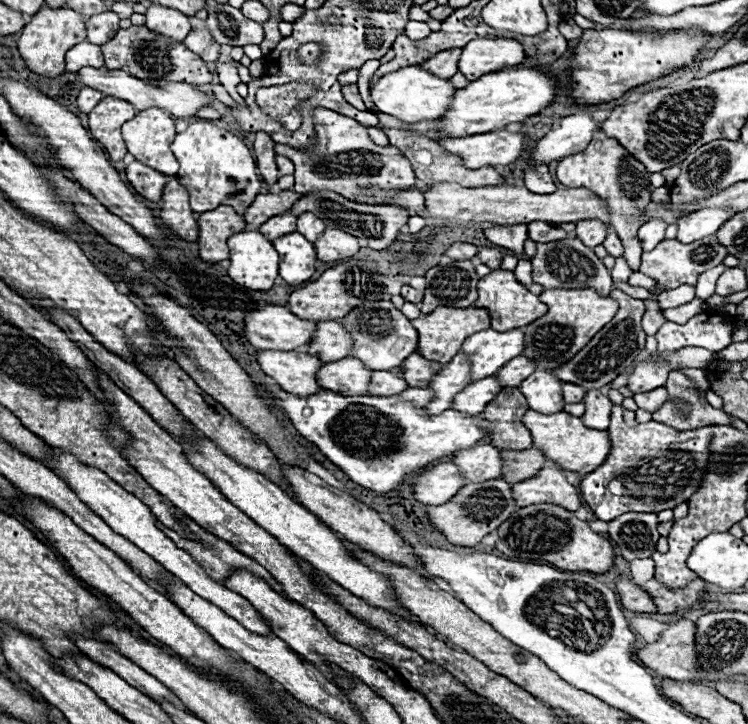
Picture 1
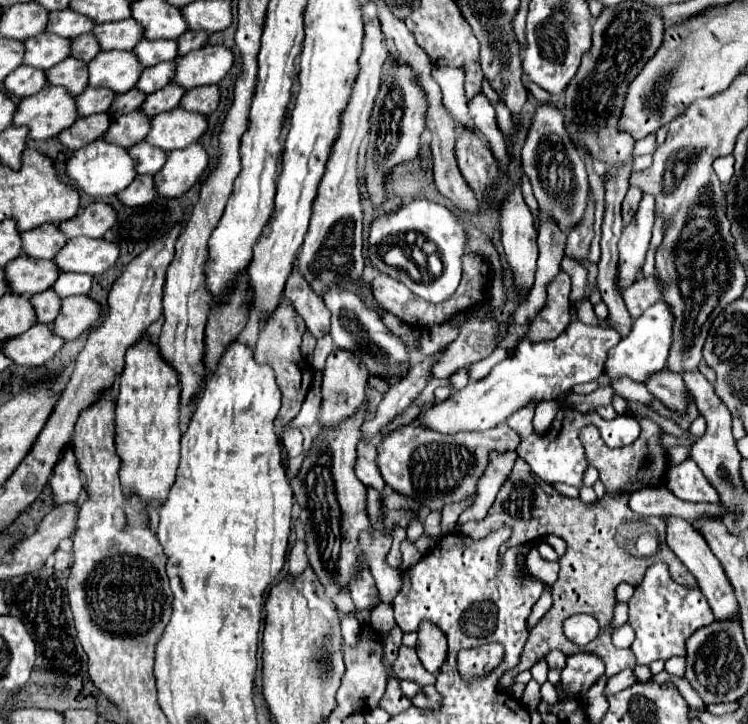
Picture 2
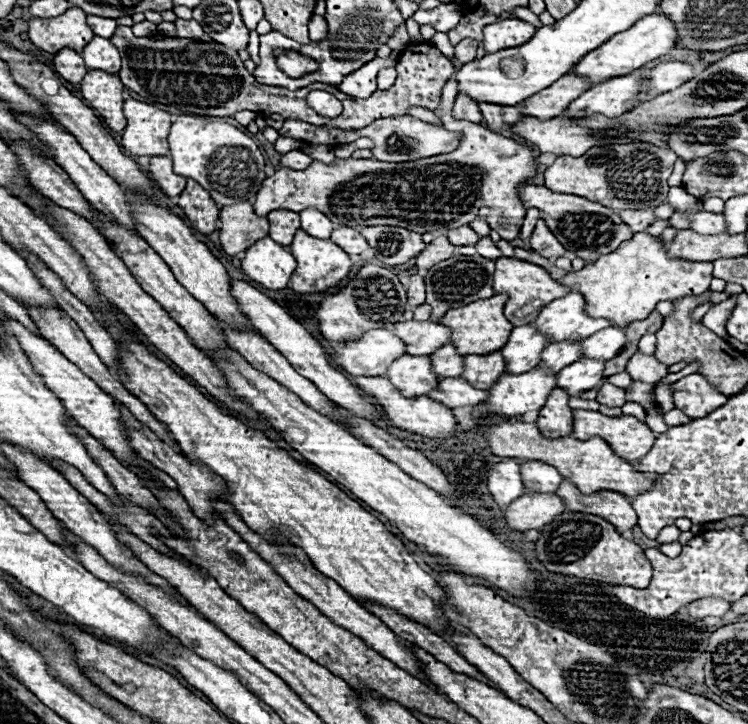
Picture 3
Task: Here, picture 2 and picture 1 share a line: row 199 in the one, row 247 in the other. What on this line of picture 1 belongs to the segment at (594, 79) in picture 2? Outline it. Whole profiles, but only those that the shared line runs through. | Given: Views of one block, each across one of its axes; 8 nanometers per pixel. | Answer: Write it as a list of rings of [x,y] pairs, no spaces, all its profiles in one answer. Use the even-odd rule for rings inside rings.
[[[610,232],[610,234],[608,234],[608,238],[604,240],[604,248],[606,248],[606,250],[608,250],[608,254],[610,254],[610,256],[614,256],[614,258],[622,256],[622,252],[624,252],[622,242],[620,242],[620,238],[616,236],[616,232]]]

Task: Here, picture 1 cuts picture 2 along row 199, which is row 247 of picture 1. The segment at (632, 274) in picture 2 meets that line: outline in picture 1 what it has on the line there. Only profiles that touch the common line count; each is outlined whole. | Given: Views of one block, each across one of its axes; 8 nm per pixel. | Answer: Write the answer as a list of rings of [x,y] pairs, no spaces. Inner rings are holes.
[[[648,220],[648,222],[638,230],[642,248],[644,248],[646,252],[648,252],[650,248],[654,248],[660,240],[664,240],[666,226],[668,226],[668,224],[666,224],[664,220]]]

